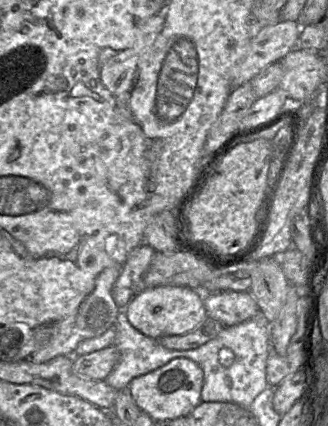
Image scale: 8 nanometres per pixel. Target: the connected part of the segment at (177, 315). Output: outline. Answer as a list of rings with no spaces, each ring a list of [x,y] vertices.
[[[174,285],[145,289],[137,294],[123,310],[131,325],[152,339],[184,335],[196,329],[208,317],[202,291]]]

